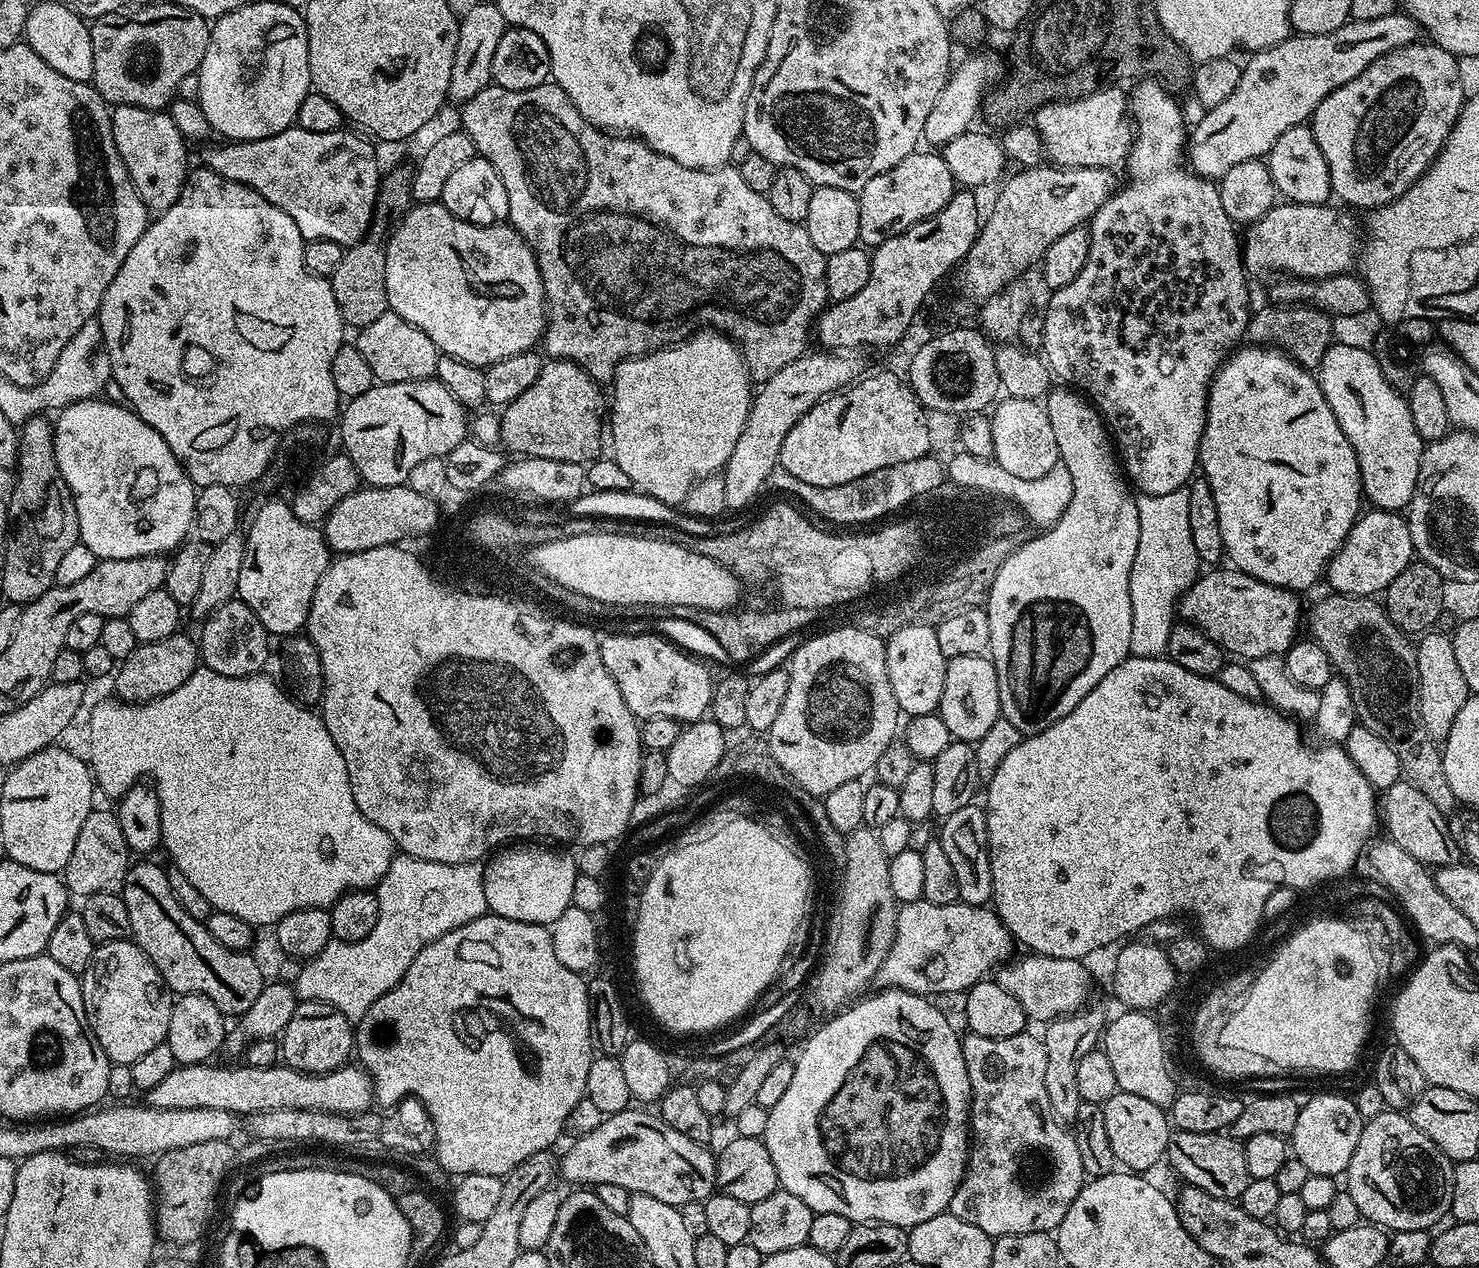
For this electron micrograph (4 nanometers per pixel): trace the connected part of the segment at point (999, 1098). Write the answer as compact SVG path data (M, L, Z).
M1025 1030L1014 1034L1010 1038L986 1038L978 1033L969 1031L962 1040L962 1052L968 1070L968 1081L972 1087L970 1101L970 1151L968 1164L964 1167L964 1177L960 1180L958 1190L954 1194L950 1205L951 1215L962 1218L974 1226L981 1228L987 1236L997 1237L1006 1234L1030 1234L1031 1232L1055 1233L1056 1228L1066 1218L1066 1210L1070 1210L1070 1202L1078 1198L1081 1188L1086 1183L1086 1173L1082 1166L1082 1154L1078 1154L1078 1142L1075 1135L1052 1112L1050 1100L1047 1098L1045 1073L1047 1052L1044 1049L1043 1039L1039 1035L1031 1036L1031 1031Z

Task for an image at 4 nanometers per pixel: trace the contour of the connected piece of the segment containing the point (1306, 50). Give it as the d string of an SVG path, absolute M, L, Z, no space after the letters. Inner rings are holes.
M1398 10L1383 18L1353 18L1330 34L1288 34L1282 42L1259 49L1253 55L1256 57L1243 65L1234 94L1207 109L1191 129L1188 156L1192 171L1205 178L1219 178L1240 162L1267 157L1274 142L1286 130L1311 121L1316 107L1334 90L1358 78L1378 58L1417 43L1416 35L1421 32L1413 16Z

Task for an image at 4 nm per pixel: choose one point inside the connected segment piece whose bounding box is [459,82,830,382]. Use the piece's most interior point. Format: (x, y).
(631, 245)

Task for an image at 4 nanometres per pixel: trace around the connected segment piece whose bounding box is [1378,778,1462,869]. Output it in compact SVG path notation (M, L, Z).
M1401 778L1394 782L1394 786L1383 789L1378 808L1382 813L1383 827L1384 824L1388 827L1387 839L1412 854L1419 863L1433 869L1461 863L1462 853L1452 833L1449 817L1444 816L1438 806L1434 806L1432 799L1422 794L1422 790L1418 790L1418 786L1414 786L1409 780Z

